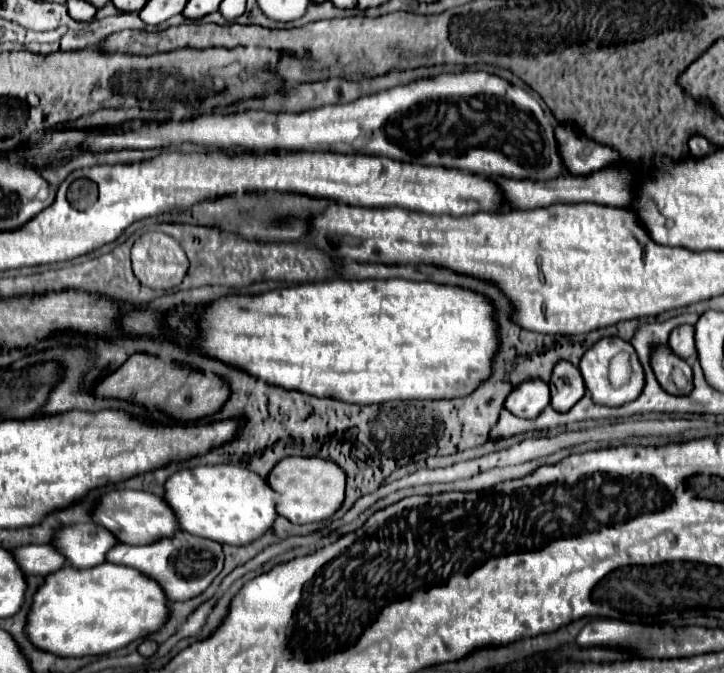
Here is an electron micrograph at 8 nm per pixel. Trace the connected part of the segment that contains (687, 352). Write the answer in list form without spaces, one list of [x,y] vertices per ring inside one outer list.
[[[679,326],[671,332],[667,346],[673,354],[683,360],[689,360],[695,354],[695,340],[693,340],[693,326]]]

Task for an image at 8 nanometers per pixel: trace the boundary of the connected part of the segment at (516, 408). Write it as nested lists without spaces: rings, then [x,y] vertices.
[[[541,380],[519,384],[505,402],[505,408],[519,418],[537,418],[549,406],[549,386]]]

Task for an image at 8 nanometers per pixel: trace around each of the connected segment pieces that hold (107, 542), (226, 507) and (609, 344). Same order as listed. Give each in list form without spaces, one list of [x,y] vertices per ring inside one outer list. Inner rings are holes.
[[[73,524],[73,526],[65,526],[55,536],[53,546],[55,544],[63,550],[63,554],[67,554],[67,558],[71,558],[71,566],[75,566],[75,568],[93,568],[93,566],[99,566],[99,564],[107,562],[107,552],[113,546],[117,546],[119,540],[105,526],[99,526],[99,524]]]
[[[231,464],[197,466],[193,470],[175,472],[165,486],[165,500],[175,510],[181,530],[221,544],[243,546],[255,542],[273,526],[277,518],[277,492],[263,476],[247,468]]]
[[[601,338],[595,346],[591,346],[591,350],[587,350],[587,354],[581,358],[581,364],[579,364],[579,370],[581,370],[581,376],[585,380],[585,386],[587,386],[587,392],[591,394],[593,402],[595,404],[603,404],[603,406],[623,406],[623,404],[629,404],[633,402],[635,398],[639,398],[639,394],[643,392],[645,388],[645,372],[643,372],[643,366],[633,350],[633,346],[621,338]],[[619,352],[629,352],[633,356],[633,376],[629,380],[629,384],[625,386],[619,386],[619,388],[613,388],[609,384],[609,378],[607,378],[607,366],[609,366],[609,360],[619,354]]]

